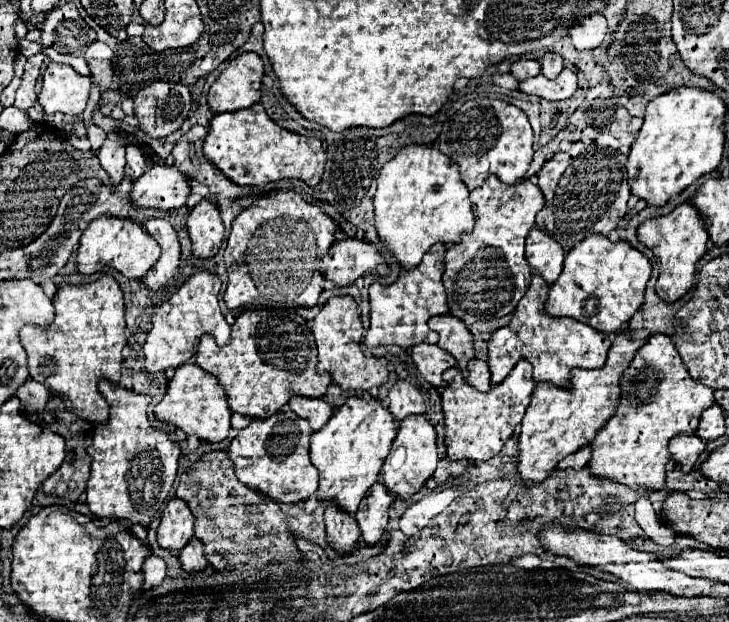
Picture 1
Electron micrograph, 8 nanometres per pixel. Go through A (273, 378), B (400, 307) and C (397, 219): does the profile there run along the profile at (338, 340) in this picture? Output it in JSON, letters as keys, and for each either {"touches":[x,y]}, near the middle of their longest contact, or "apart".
{"A":{"touches":[316,357]},"B":{"touches":[362,340]},"C":"apart"}

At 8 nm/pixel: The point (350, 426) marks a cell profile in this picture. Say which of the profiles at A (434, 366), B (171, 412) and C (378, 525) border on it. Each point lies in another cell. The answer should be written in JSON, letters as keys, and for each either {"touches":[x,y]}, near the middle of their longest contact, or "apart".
{"A":"apart","B":"apart","C":{"touches":[364,495]}}

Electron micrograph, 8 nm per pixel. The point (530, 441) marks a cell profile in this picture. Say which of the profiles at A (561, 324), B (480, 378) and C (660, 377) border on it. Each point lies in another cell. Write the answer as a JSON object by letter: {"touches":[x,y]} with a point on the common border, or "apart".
{"A":{"touches":[580,368]},"B":"apart","C":{"touches":[620,392]}}

